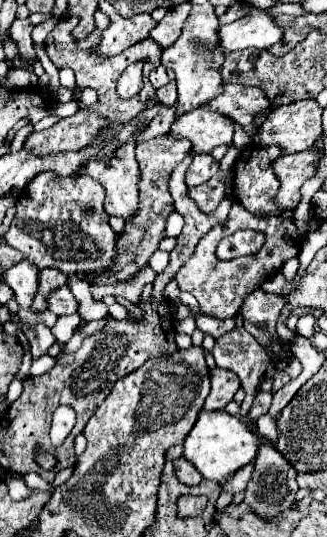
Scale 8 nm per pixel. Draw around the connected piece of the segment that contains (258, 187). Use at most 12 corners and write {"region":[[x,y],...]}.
{"region":[[247,144],[233,166],[233,196],[253,216],[281,214],[271,164],[281,146]]}

